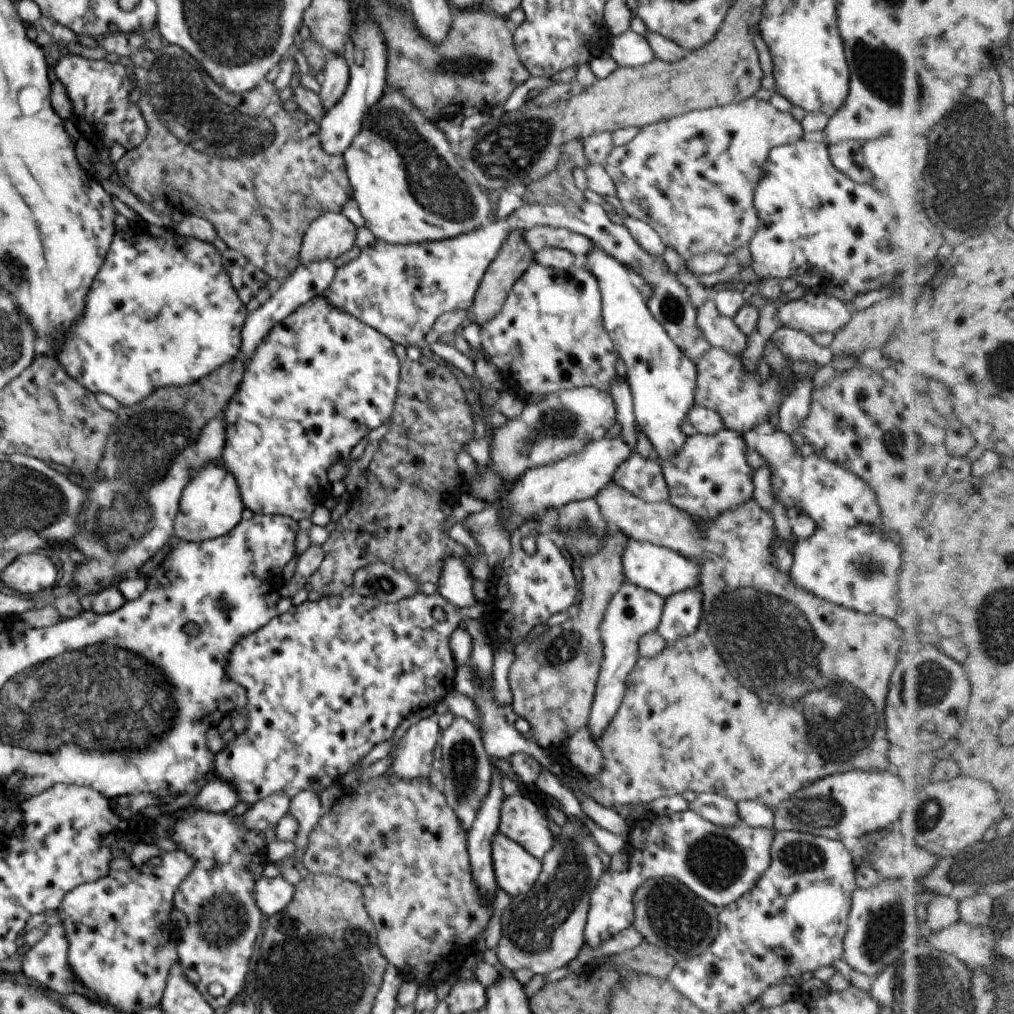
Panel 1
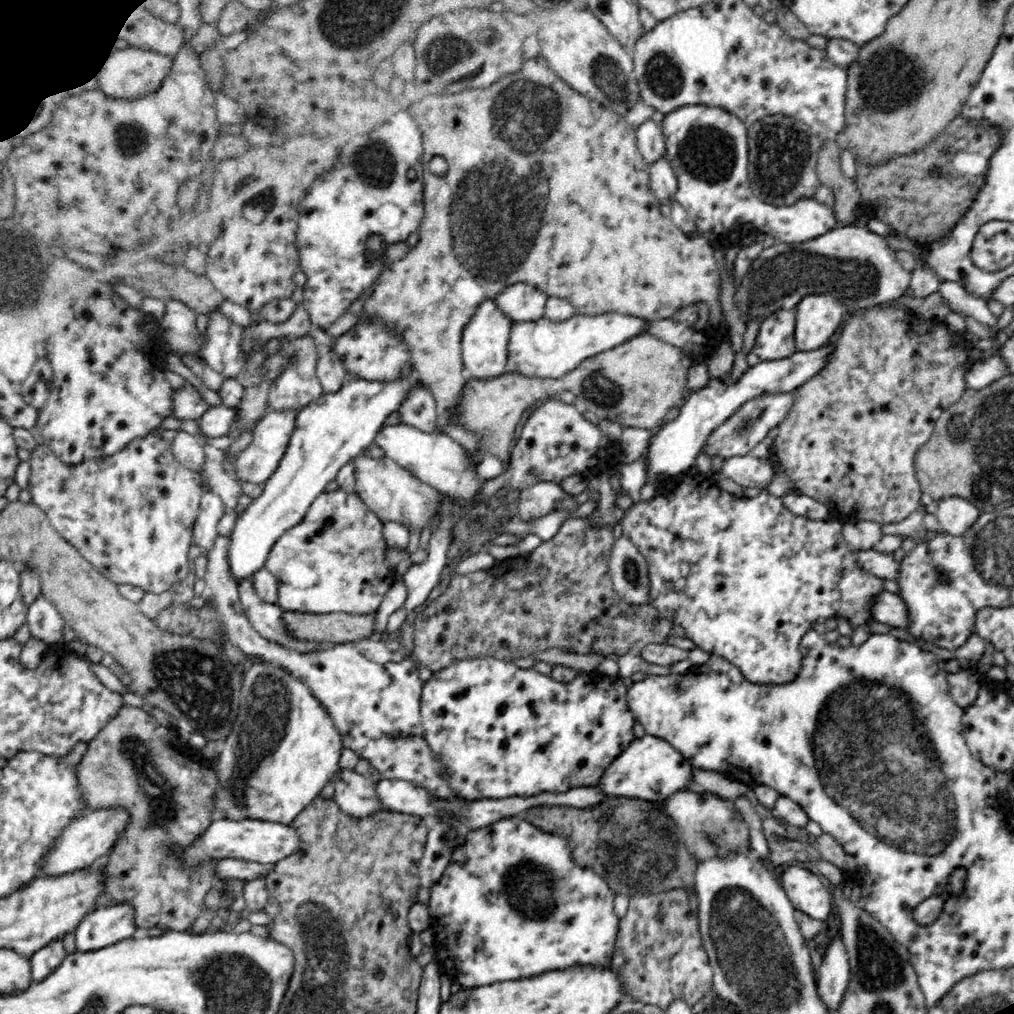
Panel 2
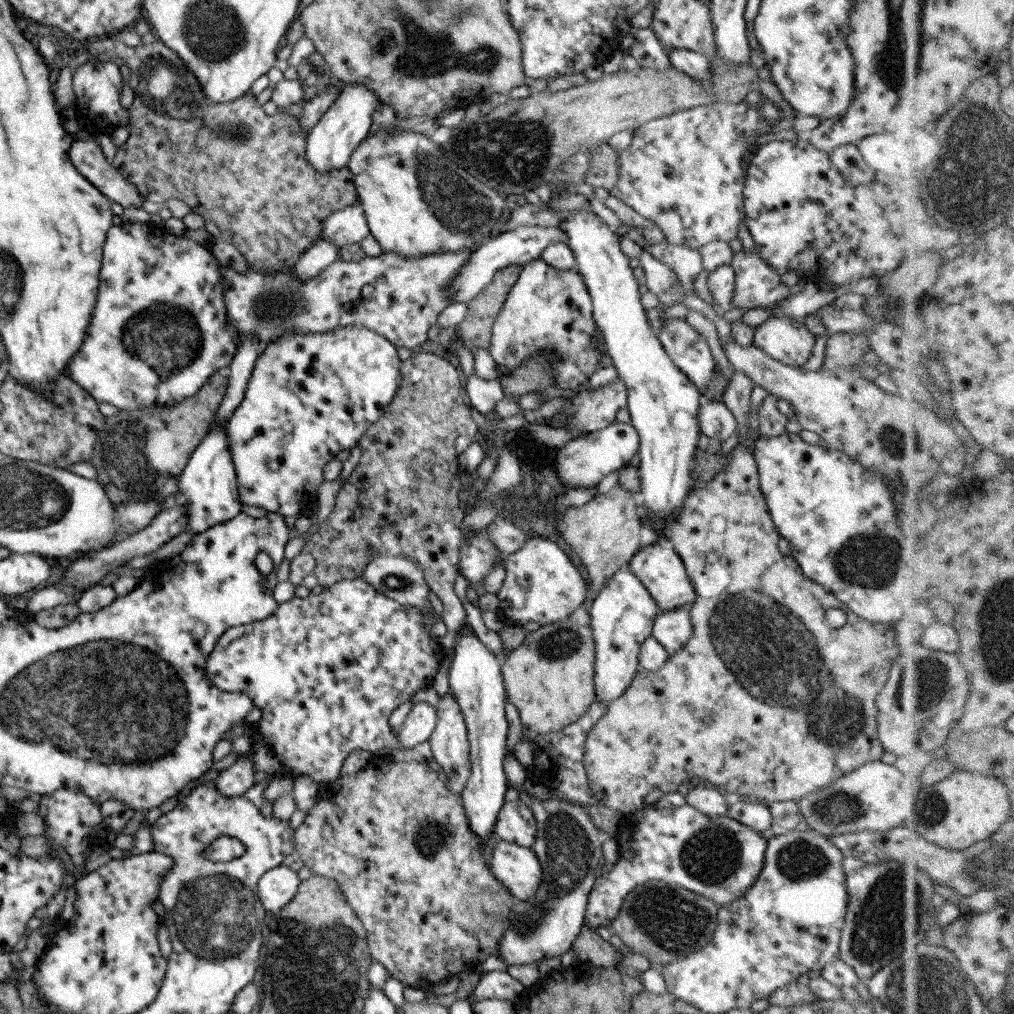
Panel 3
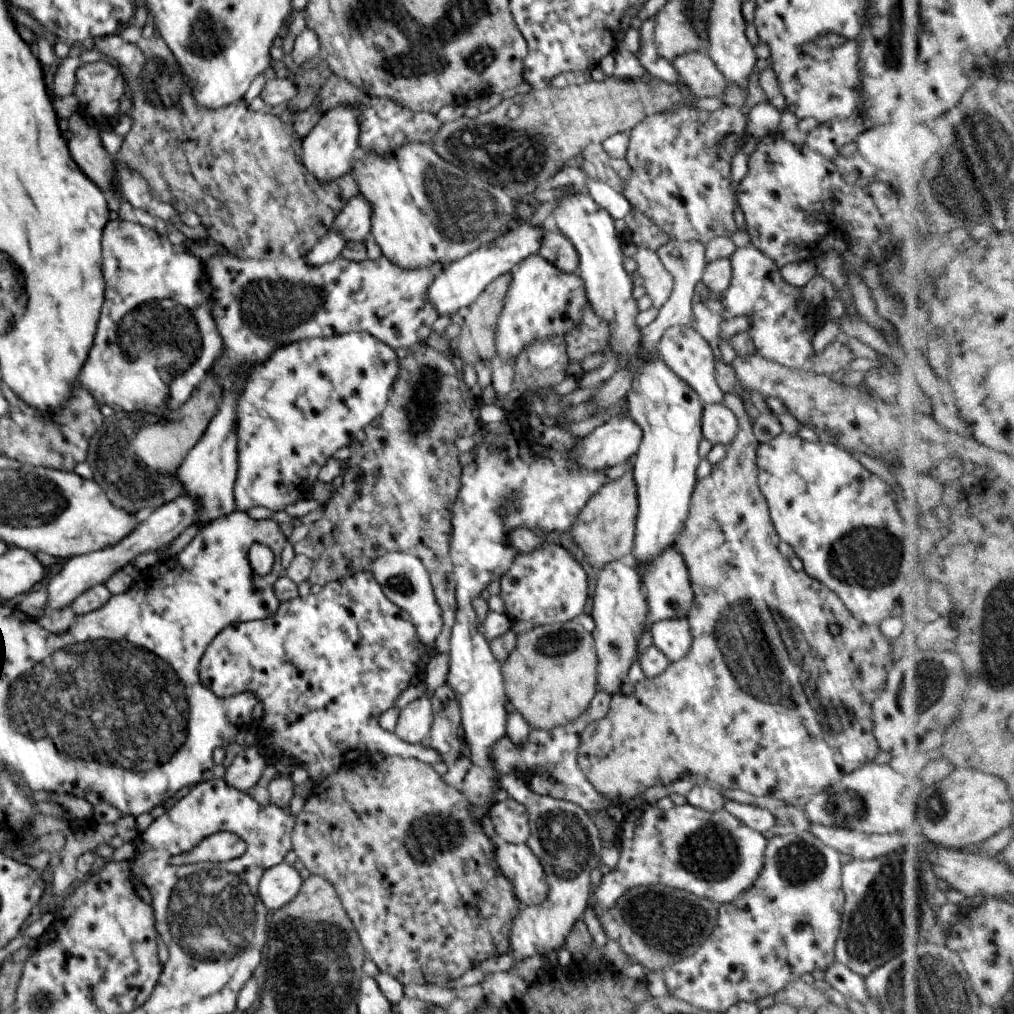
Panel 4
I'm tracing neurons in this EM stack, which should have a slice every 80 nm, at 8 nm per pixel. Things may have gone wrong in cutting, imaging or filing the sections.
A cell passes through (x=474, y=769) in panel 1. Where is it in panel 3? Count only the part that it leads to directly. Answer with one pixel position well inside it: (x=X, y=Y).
(x=451, y=744)

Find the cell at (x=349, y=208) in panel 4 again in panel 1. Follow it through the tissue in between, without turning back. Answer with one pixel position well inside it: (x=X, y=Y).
(x=331, y=236)

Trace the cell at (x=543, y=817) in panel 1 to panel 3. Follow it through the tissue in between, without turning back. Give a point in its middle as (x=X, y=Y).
(x=516, y=824)

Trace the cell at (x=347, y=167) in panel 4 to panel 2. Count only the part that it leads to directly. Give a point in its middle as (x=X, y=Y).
(x=265, y=842)

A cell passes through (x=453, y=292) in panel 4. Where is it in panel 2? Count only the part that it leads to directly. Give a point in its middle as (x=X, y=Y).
(x=265, y=617)

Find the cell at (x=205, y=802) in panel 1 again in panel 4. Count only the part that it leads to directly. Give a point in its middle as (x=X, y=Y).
(x=244, y=773)

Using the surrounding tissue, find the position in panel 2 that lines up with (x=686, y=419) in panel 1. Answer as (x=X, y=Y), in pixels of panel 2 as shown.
(x=341, y=396)

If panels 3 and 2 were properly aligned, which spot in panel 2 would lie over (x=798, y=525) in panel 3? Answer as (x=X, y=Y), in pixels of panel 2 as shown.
(x=377, y=246)

